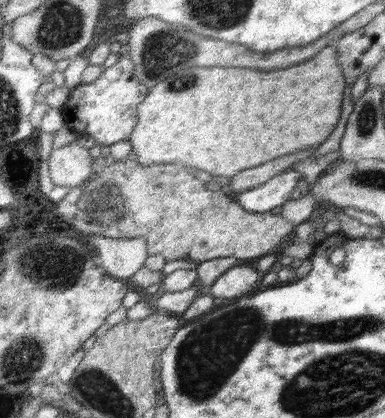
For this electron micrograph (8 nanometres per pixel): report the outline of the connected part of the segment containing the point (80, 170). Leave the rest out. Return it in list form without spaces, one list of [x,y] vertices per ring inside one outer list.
[[[76,140],[52,149],[48,163],[49,177],[55,186],[71,189],[84,185],[92,177],[92,157]]]

